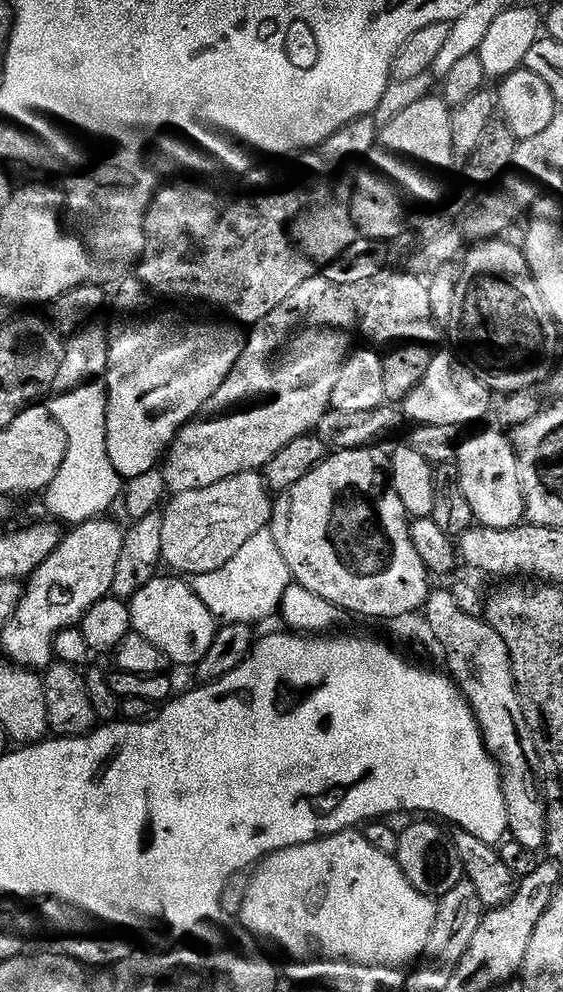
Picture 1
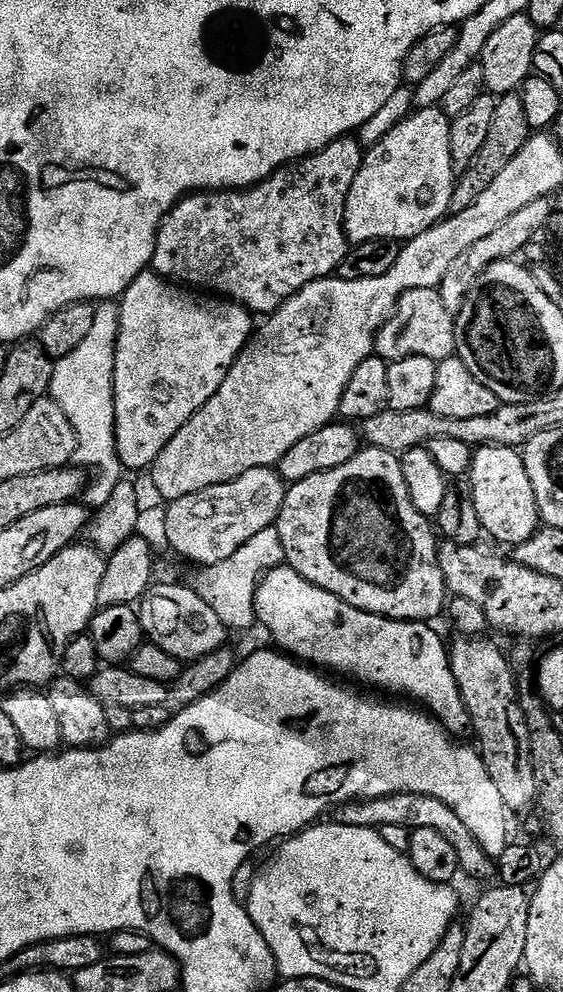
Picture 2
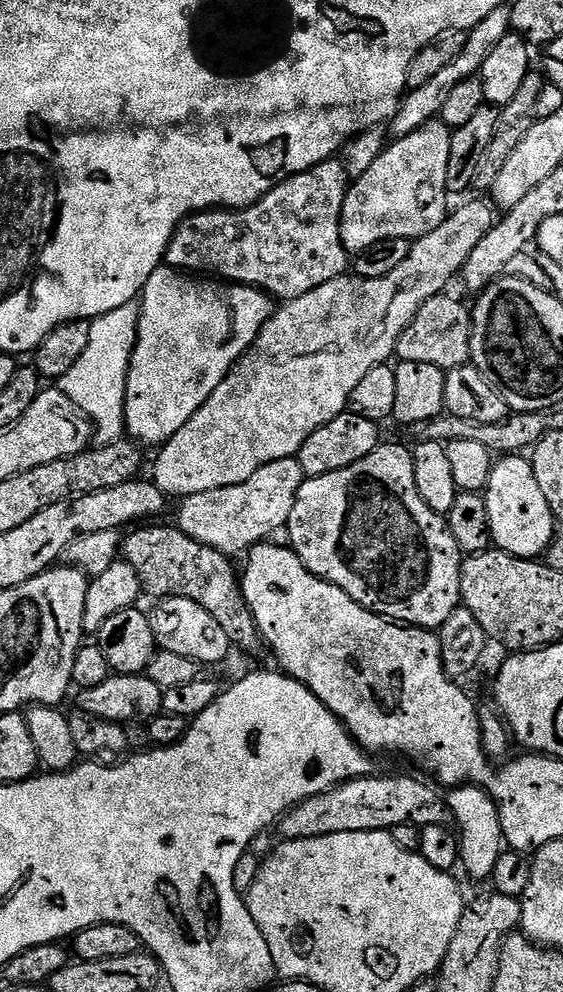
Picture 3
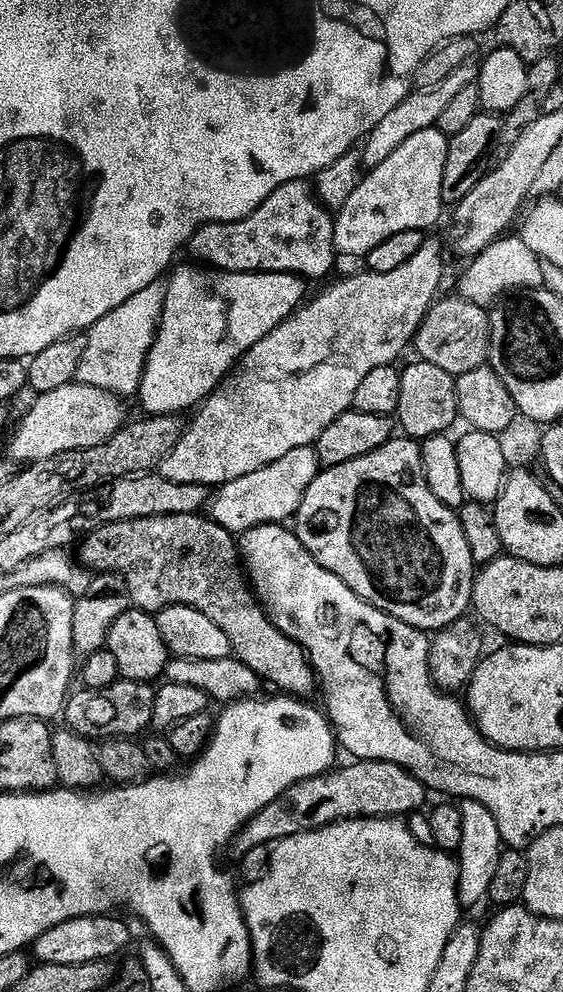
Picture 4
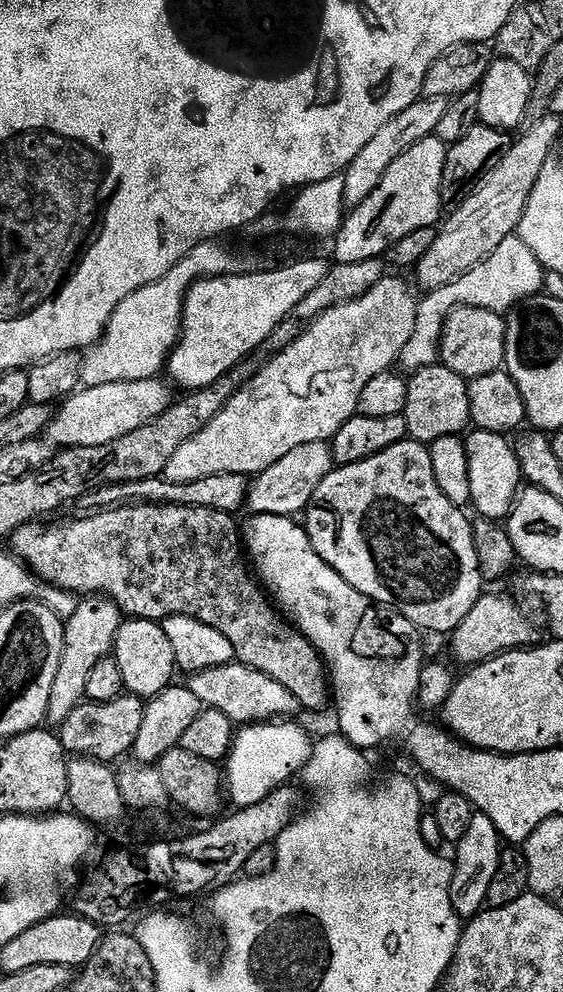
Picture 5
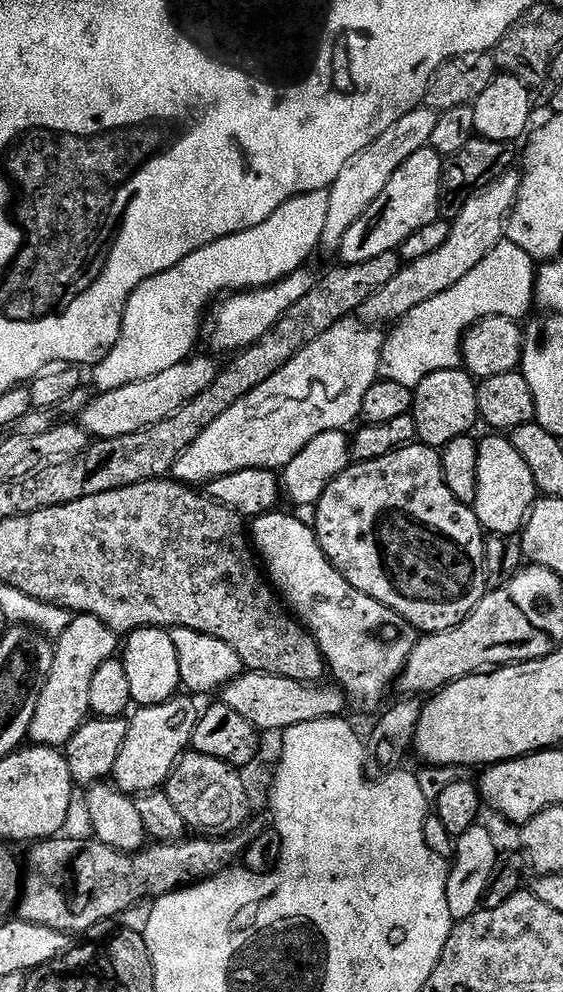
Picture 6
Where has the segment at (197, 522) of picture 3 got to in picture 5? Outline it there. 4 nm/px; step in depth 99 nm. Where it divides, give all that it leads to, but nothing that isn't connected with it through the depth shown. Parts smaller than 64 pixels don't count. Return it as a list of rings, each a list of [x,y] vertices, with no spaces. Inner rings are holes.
[[[323,440],[306,442],[306,446],[290,450],[290,454],[278,458],[274,466],[262,470],[259,476],[249,483],[246,497],[247,511],[258,516],[274,514],[295,517],[303,513],[314,498],[314,490],[322,486],[322,478],[329,476],[333,467],[332,449]]]

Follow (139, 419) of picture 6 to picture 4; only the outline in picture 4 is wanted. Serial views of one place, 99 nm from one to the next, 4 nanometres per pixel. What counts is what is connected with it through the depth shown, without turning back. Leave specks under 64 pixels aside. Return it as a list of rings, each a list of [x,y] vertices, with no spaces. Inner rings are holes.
[[[79,382],[37,395],[35,399],[36,405],[25,414],[8,444],[7,455],[24,466],[41,463],[63,452],[105,444],[126,423],[125,401],[121,397]]]

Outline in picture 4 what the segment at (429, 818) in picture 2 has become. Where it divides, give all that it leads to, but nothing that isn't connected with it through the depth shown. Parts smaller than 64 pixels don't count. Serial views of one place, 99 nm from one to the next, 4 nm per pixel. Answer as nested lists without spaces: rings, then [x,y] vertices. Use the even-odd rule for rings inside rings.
[[[361,760],[352,762],[349,768],[339,768],[303,780],[270,802],[236,837],[237,853],[249,852],[263,844],[275,846],[286,838],[325,828],[339,820],[407,818],[425,807],[423,782],[402,766],[385,760]]]

